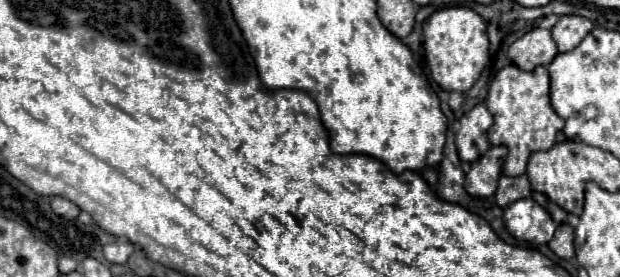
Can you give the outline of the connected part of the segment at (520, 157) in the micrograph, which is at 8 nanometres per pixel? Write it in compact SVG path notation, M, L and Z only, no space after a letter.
M514 65L500 69L490 83L486 107L494 117L488 131L488 141L492 145L506 145L508 157L504 161L504 175L516 177L526 171L528 157L534 151L546 151L556 143L556 133L564 127L564 121L550 107L550 77L546 67L536 67L534 71L522 71Z

